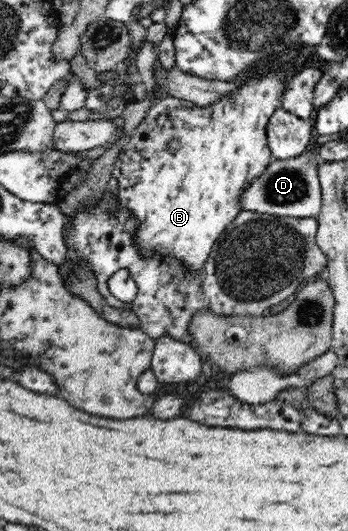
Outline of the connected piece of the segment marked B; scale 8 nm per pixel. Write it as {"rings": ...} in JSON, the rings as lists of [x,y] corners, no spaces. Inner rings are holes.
{"rings":[[[277,60],[269,65],[268,73],[250,79],[208,107],[180,98],[155,100],[146,117],[136,123],[135,131],[125,140],[111,172],[118,181],[117,205],[121,211],[129,211],[139,223],[133,235],[133,244],[144,259],[155,253],[156,264],[162,265],[171,257],[177,259],[184,271],[203,269],[218,237],[242,211],[242,193],[258,175],[264,173],[272,159],[267,142],[267,125],[270,116],[282,108],[285,73],[290,66],[286,60]],[[174,141],[179,141],[180,148],[172,148]]]}

